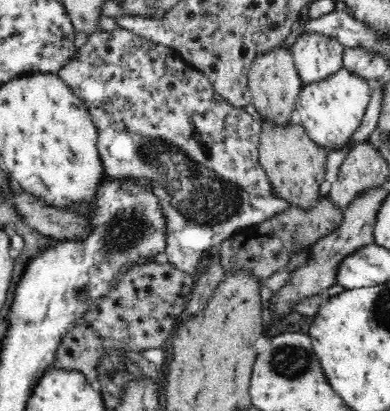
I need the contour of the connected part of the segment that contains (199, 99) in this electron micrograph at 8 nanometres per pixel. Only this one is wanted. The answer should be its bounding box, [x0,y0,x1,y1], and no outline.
[57,28,291,276]

